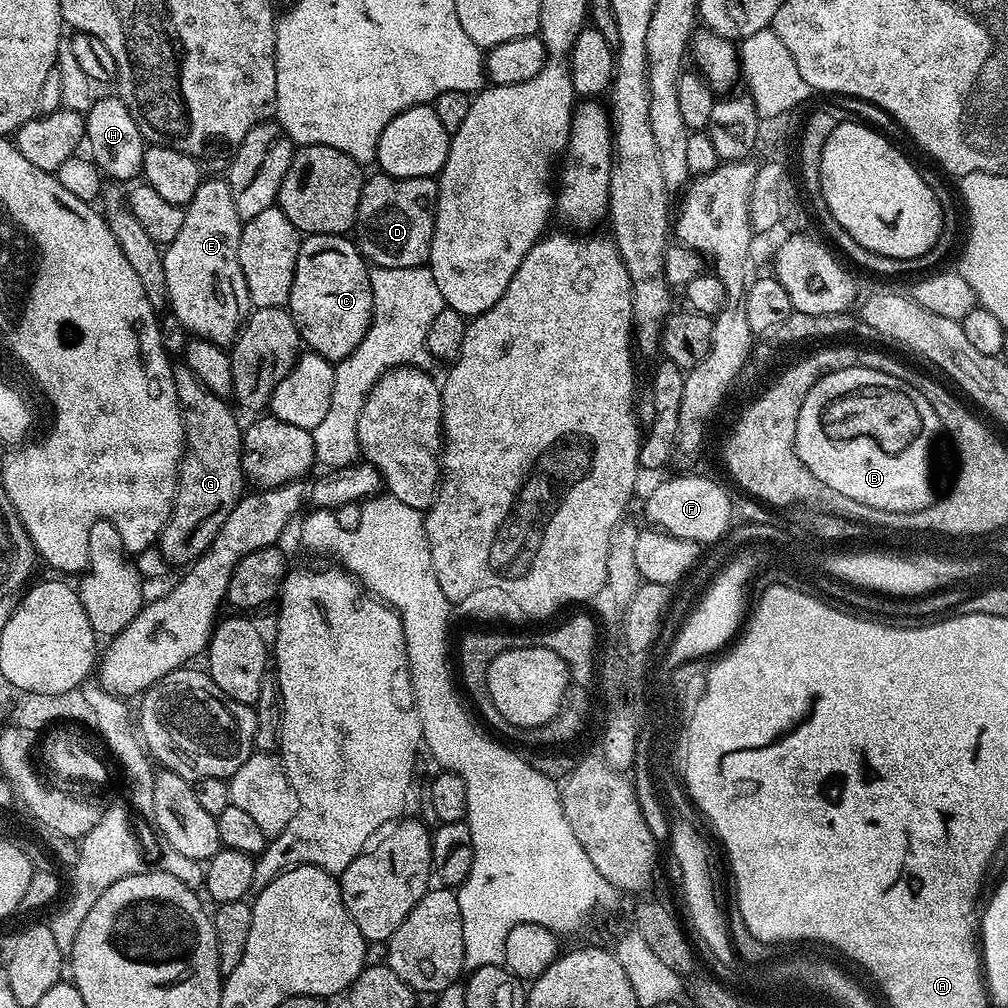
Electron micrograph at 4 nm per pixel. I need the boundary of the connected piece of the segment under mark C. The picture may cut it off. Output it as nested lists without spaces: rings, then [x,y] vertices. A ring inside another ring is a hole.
[[[305,235],[300,242],[294,282],[286,305],[291,312],[300,339],[319,356],[338,362],[362,342],[372,321],[370,268],[360,249],[347,235]]]

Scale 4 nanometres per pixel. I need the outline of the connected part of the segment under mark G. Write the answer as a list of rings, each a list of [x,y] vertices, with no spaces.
[[[183,362],[173,367],[174,382],[184,415],[184,456],[176,483],[176,501],[170,518],[160,532],[158,547],[169,565],[191,566],[212,545],[222,522],[246,492],[244,467],[240,461],[242,424],[232,413],[233,405],[225,397],[207,388]]]

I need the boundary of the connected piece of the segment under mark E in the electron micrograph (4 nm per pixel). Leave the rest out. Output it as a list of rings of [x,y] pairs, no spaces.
[[[201,179],[198,190],[194,190],[194,198],[184,208],[182,226],[178,229],[178,234],[163,249],[162,255],[166,270],[168,302],[178,322],[182,322],[182,326],[188,329],[192,336],[200,336],[203,340],[228,346],[247,322],[252,300],[248,296],[246,278],[238,262],[242,221],[238,210],[234,210],[234,194],[230,194],[227,179],[212,179],[216,180]]]

